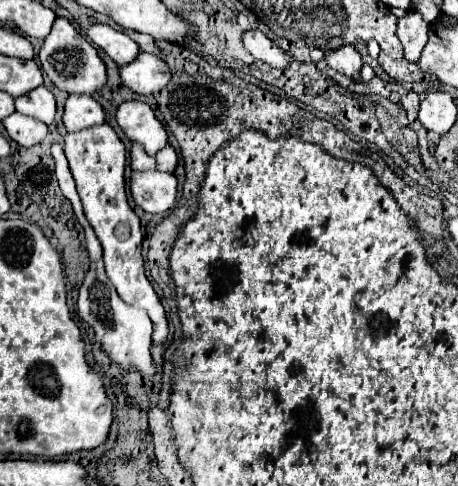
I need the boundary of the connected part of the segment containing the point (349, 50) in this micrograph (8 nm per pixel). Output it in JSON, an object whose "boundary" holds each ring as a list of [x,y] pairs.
{"boundary":[[[344,46],[336,52],[328,52],[326,54],[326,62],[332,70],[348,76],[348,78],[358,78],[360,68],[362,68],[362,56],[354,50],[354,46]]]}

